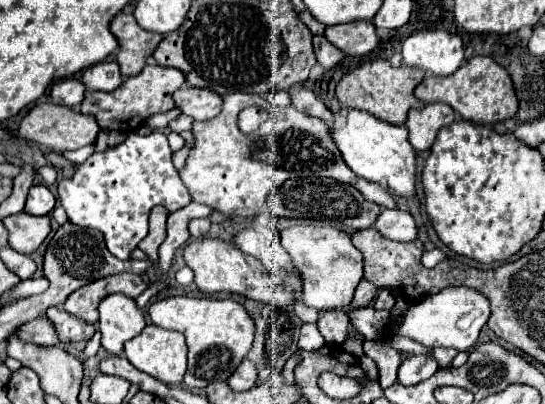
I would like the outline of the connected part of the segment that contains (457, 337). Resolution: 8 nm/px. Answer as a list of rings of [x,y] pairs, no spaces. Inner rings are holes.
[[[444,287],[442,291],[422,299],[412,305],[404,317],[404,321],[392,327],[392,333],[406,335],[428,349],[436,347],[452,347],[456,351],[470,351],[478,343],[478,335],[482,327],[490,319],[490,299],[472,287]]]

